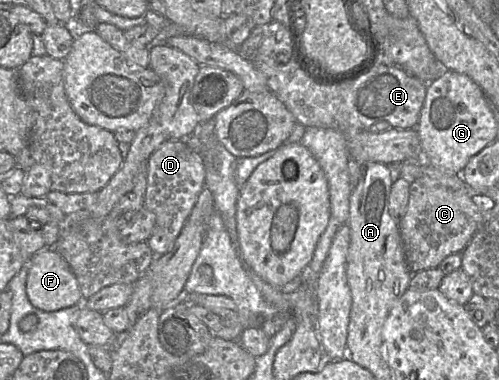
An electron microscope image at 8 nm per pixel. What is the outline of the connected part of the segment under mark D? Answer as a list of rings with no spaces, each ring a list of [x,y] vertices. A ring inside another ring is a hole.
[[[184,139],[165,141],[150,155],[144,207],[155,214],[156,223],[146,243],[156,256],[173,247],[204,188],[204,182],[203,157],[200,152],[192,150]]]

